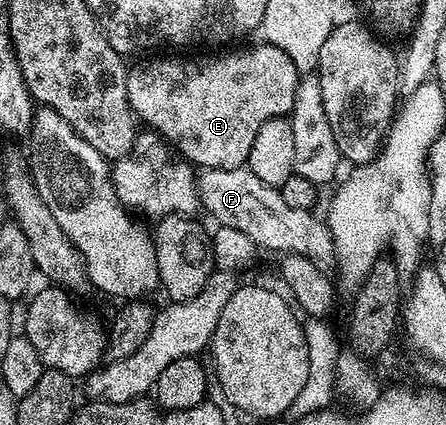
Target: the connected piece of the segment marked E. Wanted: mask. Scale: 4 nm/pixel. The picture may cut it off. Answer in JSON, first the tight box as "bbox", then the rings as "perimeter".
{"bbox":[126,43,301,171],"perimeter":[[[256,43],[248,53],[227,53],[224,57],[161,57],[126,70],[131,112],[148,130],[166,139],[192,166],[201,169],[239,171],[248,164],[250,149],[262,125],[292,112],[301,78],[297,67],[275,46]]]}

